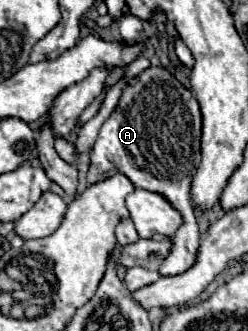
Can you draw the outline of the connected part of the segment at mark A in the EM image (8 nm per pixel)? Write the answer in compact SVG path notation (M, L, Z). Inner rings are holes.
M152 65L146 71L132 77L132 81L122 89L118 107L102 123L98 139L90 151L90 169L86 175L88 183L96 183L104 175L120 171L136 187L162 193L176 209L180 209L184 223L172 237L172 253L164 259L164 263L158 269L162 277L174 277L188 271L198 255L200 231L194 219L190 183L200 165L200 129L200 105L192 91L186 89L168 69Z

